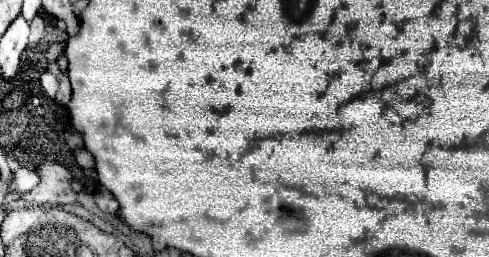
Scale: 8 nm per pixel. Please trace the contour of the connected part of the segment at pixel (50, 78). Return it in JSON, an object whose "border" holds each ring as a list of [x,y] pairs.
{"border":[[[45,71],[40,76],[40,84],[46,96],[54,100],[59,86],[55,76],[52,75],[50,72]]]}

